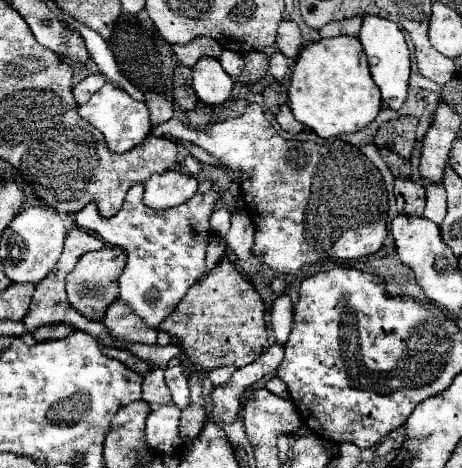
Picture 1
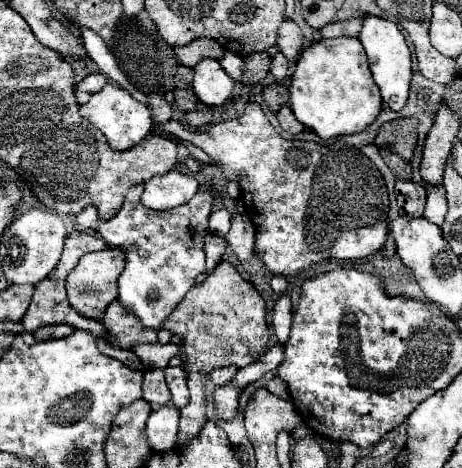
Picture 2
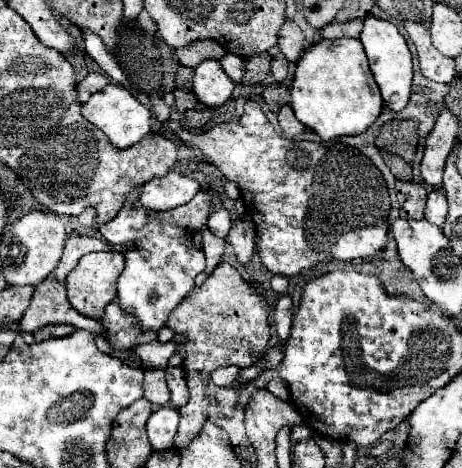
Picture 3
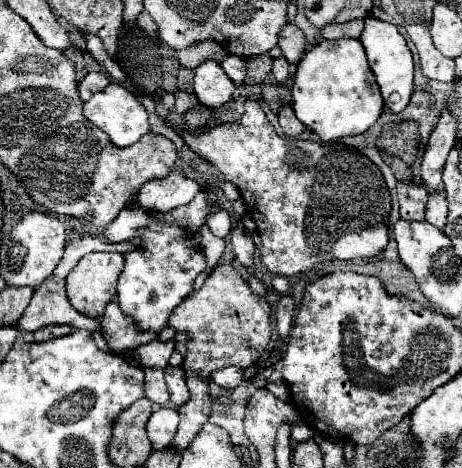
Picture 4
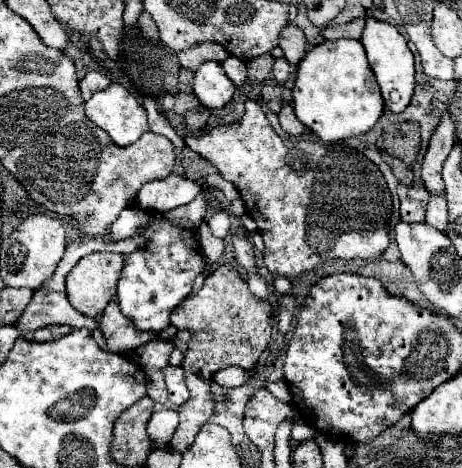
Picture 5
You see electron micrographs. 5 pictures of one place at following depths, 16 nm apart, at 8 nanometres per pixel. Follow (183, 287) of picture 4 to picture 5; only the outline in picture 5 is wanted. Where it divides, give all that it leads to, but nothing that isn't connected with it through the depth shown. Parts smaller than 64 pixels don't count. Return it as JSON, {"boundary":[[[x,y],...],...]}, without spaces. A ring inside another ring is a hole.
{"boundary":[[[200,192],[190,204],[178,206],[170,212],[150,212],[142,210],[136,202],[128,204],[108,228],[108,240],[120,242],[132,236],[142,236],[146,240],[140,252],[126,256],[126,266],[118,280],[120,308],[130,316],[140,330],[164,330],[172,310],[192,292],[196,276],[204,270],[206,260],[200,250],[198,228],[208,212],[208,200]]]}

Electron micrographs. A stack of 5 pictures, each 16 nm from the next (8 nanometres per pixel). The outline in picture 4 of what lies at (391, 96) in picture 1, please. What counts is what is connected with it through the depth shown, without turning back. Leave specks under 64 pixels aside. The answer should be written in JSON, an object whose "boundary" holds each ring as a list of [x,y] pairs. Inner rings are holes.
{"boundary":[[[368,16],[364,20],[364,30],[360,34],[360,42],[364,44],[364,50],[366,50],[366,56],[370,62],[370,70],[374,72],[374,78],[380,86],[386,108],[390,108],[392,112],[402,112],[406,108],[406,104],[410,102],[412,86],[414,86],[412,52],[408,50],[404,36],[398,32],[398,28],[394,24]]]}

